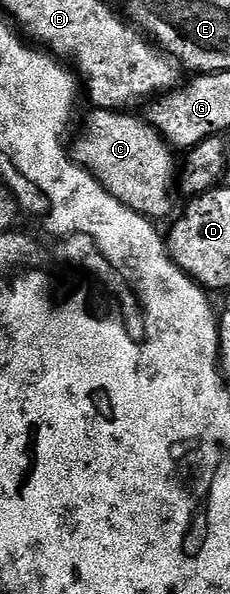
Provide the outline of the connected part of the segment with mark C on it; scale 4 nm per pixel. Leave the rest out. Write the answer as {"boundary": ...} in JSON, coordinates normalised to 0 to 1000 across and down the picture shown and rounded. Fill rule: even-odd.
{"boundary":[[[409,184],[391,187],[391,192],[374,197],[374,212],[357,217],[357,226],[339,231],[339,239],[326,241],[322,251],[313,244],[313,263],[343,278],[361,278],[374,286],[426,300],[426,306],[470,320],[474,325],[504,335],[522,335],[522,342],[539,342],[539,348],[557,348],[574,355],[596,359],[622,359],[643,367],[691,369],[687,365],[726,365],[726,369],[752,367],[765,359],[757,352],[757,332],[752,325],[765,325],[765,285],[757,291],[757,263],[765,263],[761,253],[713,236],[687,222],[657,214],[652,205],[622,200],[613,195],[578,197],[578,189],[565,187],[500,187],[491,184]]]}

